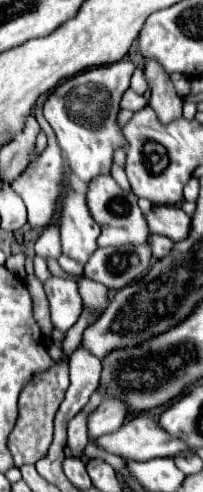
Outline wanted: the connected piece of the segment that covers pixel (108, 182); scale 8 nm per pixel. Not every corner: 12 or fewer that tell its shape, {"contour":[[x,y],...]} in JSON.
{"contour":[[95,177],[87,207],[99,247],[139,245],[149,229],[137,197]]}

